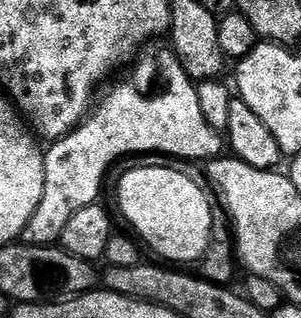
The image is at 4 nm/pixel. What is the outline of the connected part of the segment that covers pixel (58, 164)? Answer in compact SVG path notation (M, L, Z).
M157 45L146 46L136 56L137 68L122 83L115 84L105 96L100 96L81 126L70 135L56 140L50 146L53 148L44 152L43 201L39 201L39 209L35 209L21 234L21 239L28 246L51 247L60 244L67 221L71 221L79 209L102 198L101 186L105 183L109 166L124 155L145 155L148 151L158 151L161 155L174 155L177 159L208 161L222 154L222 132L207 125L207 117L203 117L203 109L199 109L197 83L185 72L168 46L153 46Z

